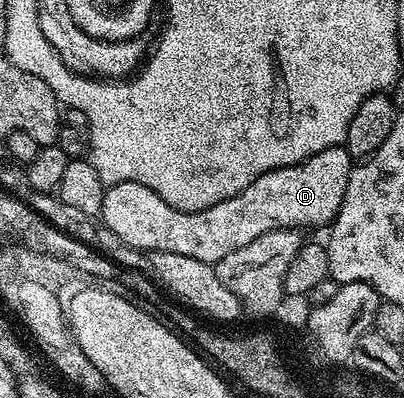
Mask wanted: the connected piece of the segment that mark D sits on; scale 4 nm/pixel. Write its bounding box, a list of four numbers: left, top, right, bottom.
[100,145,352,264]

